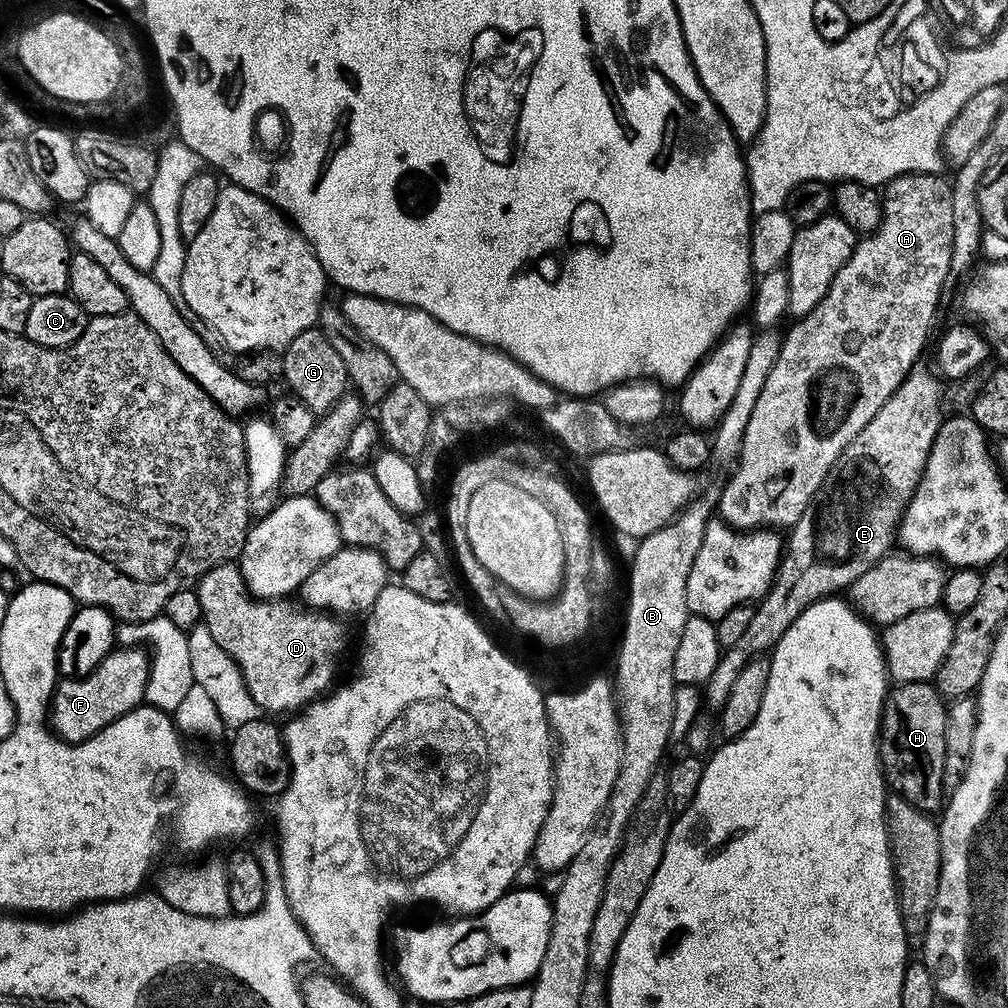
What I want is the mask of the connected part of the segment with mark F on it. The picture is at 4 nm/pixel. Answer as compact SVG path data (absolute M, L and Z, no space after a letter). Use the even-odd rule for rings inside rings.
M116 646L113 647L102 662L90 673L79 678L64 678L56 685L56 692L52 695L50 705L50 727L59 739L67 744L80 744L89 740L94 734L98 734L106 726L110 726L118 718L122 718L127 712L132 712L145 703L144 691L148 685L148 666L150 656L140 646Z

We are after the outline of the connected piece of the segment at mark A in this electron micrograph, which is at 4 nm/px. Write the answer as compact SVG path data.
M907 172L907 173L906 173L906 175L904 175L904 176L895 176L895 177L894 177L894 179L892 179L892 180L890 180L890 181L888 181L888 183L887 183L887 185L886 185L886 187L885 187L885 188L884 188L884 189L883 189L883 192L882 192L882 199L883 199L883 201L884 201L884 209L883 209L883 210L882 210L882 222L881 222L881 223L880 223L880 225L879 225L879 226L878 226L878 230L877 230L877 231L876 231L876 232L874 232L874 233L872 233L872 235L870 235L870 236L865 236L865 237L863 237L863 238L860 238L860 239L857 239L857 241L856 241L856 249L855 249L855 250L854 250L854 254L850 254L850 258L849 258L849 259L848 259L848 260L847 260L847 261L846 261L846 262L845 262L845 263L844 263L844 265L843 265L843 266L842 266L842 270L838 270L838 274L834 274L834 282L830 282L830 290L826 290L826 298L822 298L822 302L818 302L818 306L814 306L814 310L810 310L810 314L806 314L806 315L805 315L805 316L801 316L801 317L799 317L799 319L797 319L797 320L796 320L796 321L795 321L795 323L796 323L796 325L794 325L794 326L793 326L793 328L792 328L792 329L790 329L790 330L789 330L789 332L788 332L788 333L787 333L787 332L786 332L786 331L785 331L785 332L784 332L784 333L783 333L783 336L782 336L782 339L781 339L781 341L780 341L780 353L779 353L779 354L778 354L778 362L774 362L774 370L770 370L770 374L769 374L769 376L767 376L767 377L766 377L766 386L762 386L762 394L758 394L758 403L756 403L756 405L754 405L754 411L753 411L753 412L751 412L751 413L750 413L750 422L746 422L746 434L745 434L745 435L744 435L744 437L743 437L743 438L742 438L742 446L741 446L741 447L740 447L740 454L739 454L739 457L738 457L738 461L737 461L737 462L736 462L736 463L735 463L735 466L734 466L734 469L735 469L735 468L736 468L736 470L735 470L735 471L734 471L734 472L733 472L733 474L732 474L732 478L731 478L731 479L730 479L730 480L729 480L729 482L728 482L728 485L726 485L726 486L725 486L725 488L724 488L724 489L722 489L722 490L721 490L721 492L720 492L720 500L719 500L719 496L718 496L718 516L719 516L719 519L721 519L721 520L724 520L724 521L725 521L725 522L726 522L726 523L728 523L728 524L729 524L729 526L730 526L730 527L732 527L732 528L738 528L738 529L740 529L740 531L742 531L742 532L751 532L751 531L753 531L753 530L788 530L788 529L791 529L791 527L792 527L792 525L794 525L794 524L796 524L796 523L797 523L797 522L798 522L798 518L802 518L802 514L803 514L803 513L804 513L804 512L805 512L805 510L806 510L806 509L807 509L807 508L808 508L808 507L809 507L809 506L811 506L811 505L812 505L812 502L813 502L813 500L815 500L815 498L816 498L816 495L817 495L817 494L818 494L818 490L819 490L819 489L820 489L820 488L821 488L821 486L822 486L822 485L824 485L824 479L826 479L826 477L827 477L827 476L828 476L828 475L829 475L829 474L830 474L830 470L831 470L831 469L832 469L832 467L833 467L833 466L834 466L834 462L838 462L838 458L839 458L839 457L840 457L840 455L841 455L841 454L842 454L842 450L846 450L846 446L850 446L850 442L854 442L854 438L858 438L858 434L862 434L862 426L866 426L866 425L868 425L868 423L869 423L869 422L870 422L870 418L874 418L874 414L878 414L878 410L882 410L882 406L886 406L886 402L887 402L887 401L888 401L888 400L889 400L889 399L890 399L890 397L892 397L892 395L893 395L893 394L894 394L894 390L898 390L898 386L902 386L902 382L903 382L903 381L904 381L904 380L905 380L905 378L907 378L907 377L908 377L908 375L910 375L910 373L911 373L911 372L912 372L912 369L913 369L913 368L915 368L915 367L917 367L917 364L918 364L918 361L919 361L919 360L916 360L916 359L918 359L918 358L919 358L919 356L920 356L920 355L922 355L922 354L923 354L923 352L924 352L924 347L926 347L926 346L927 346L927 344L928 344L928 335L930 335L930 334L931 334L931 332L932 332L932 323L934 323L934 322L935 322L935 320L936 320L936 311L938 311L938 310L939 310L939 308L940 308L940 295L942 295L942 294L943 294L943 292L944 292L944 283L946 283L946 282L947 282L947 283L949 283L949 280L950 280L950 277L949 277L949 272L950 272L950 270L951 270L951 250L952 250L952 247L953 247L953 246L954 246L954 223L953 223L953 203L952 203L952 202L951 202L951 194L952 194L952 185L951 185L951 183L949 183L949 181L948 181L948 180L947 180L947 179L946 179L946 180L945 180L945 181L944 181L944 180L943 180L943 178L942 178L942 177L943 177L943 175L940 175L940 174L933 174L933 173L931 173L931 172Z

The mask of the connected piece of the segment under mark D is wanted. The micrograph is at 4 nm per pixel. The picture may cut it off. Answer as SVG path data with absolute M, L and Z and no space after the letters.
M232 562L206 570L194 591L198 594L198 602L202 602L202 623L209 628L218 645L240 667L246 690L265 713L295 714L321 699L337 683L336 671L348 648L348 628L340 621L343 619L339 615L309 610L303 603L292 598L258 600L248 591L239 567Z

